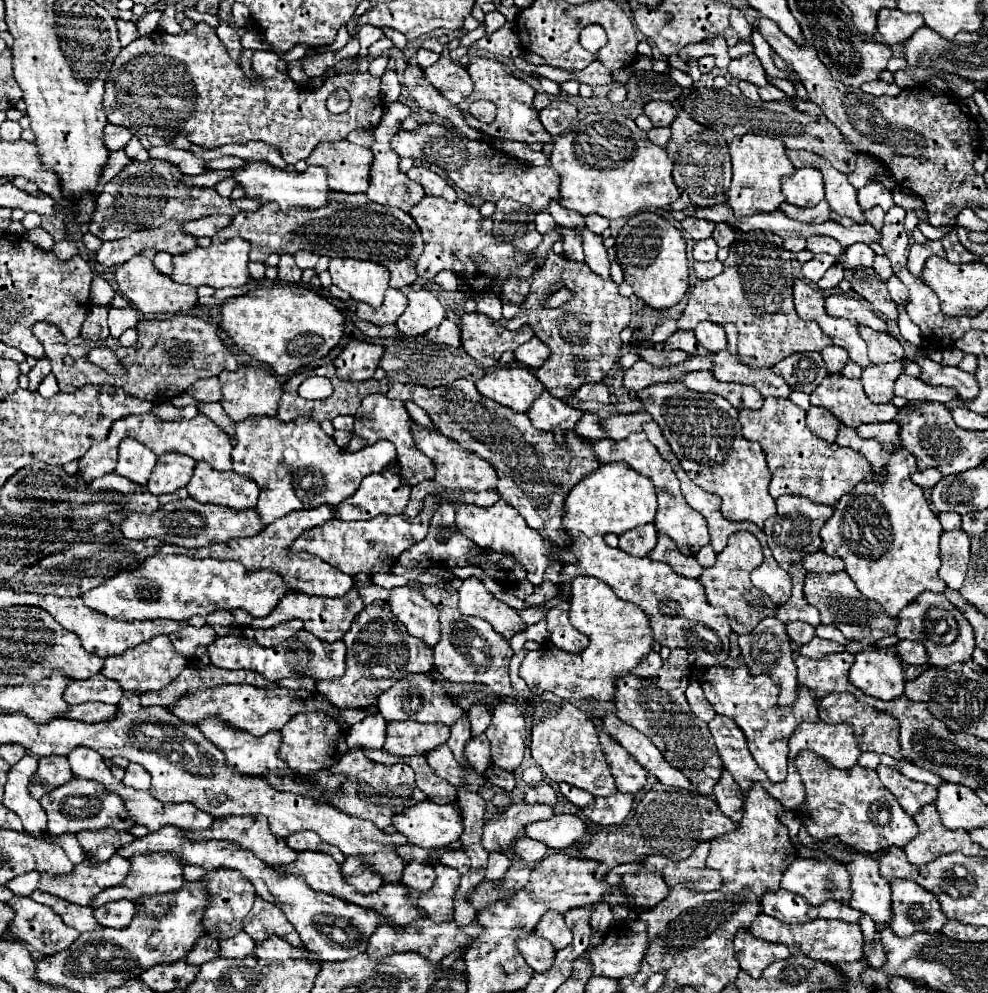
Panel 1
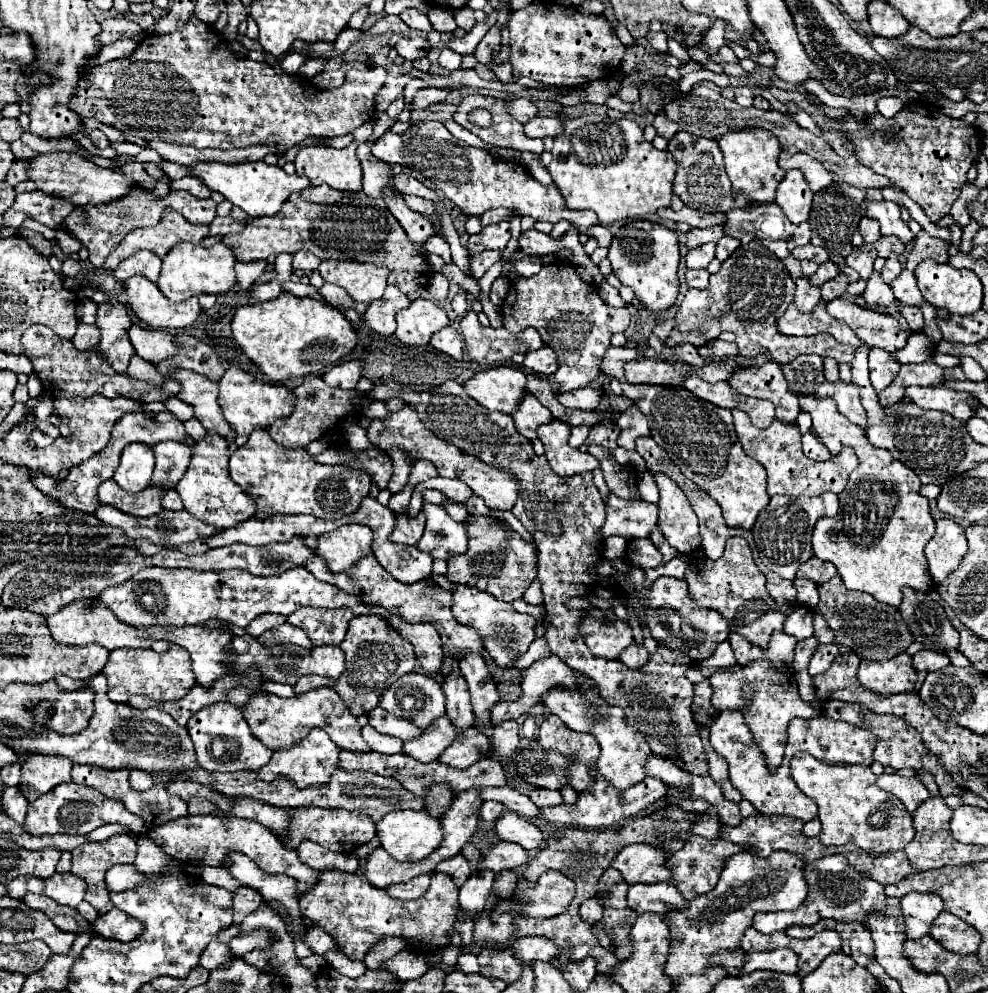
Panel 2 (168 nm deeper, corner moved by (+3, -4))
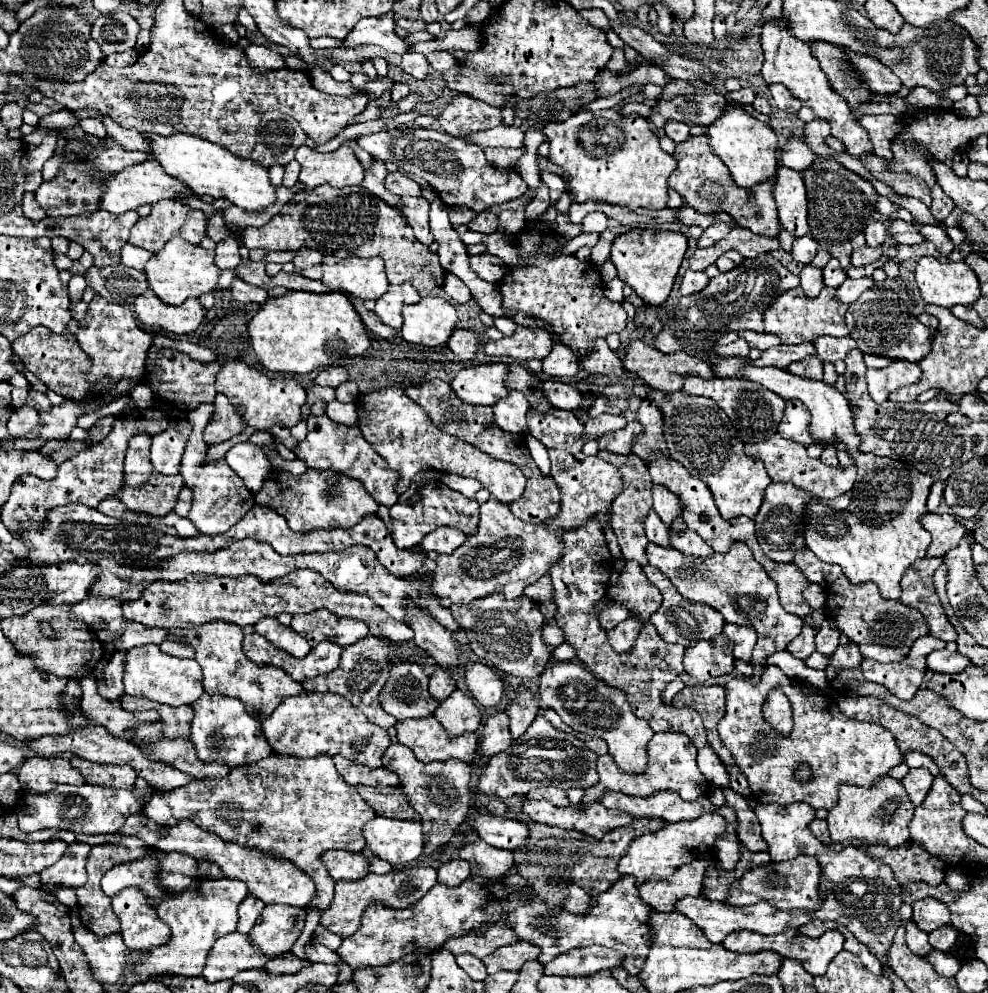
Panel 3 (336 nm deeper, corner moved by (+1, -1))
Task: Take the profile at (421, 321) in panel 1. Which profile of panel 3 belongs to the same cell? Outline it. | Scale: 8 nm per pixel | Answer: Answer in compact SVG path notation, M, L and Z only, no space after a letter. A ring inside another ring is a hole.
M424 297L420 303L408 305L406 309L402 309L402 315L404 315L404 325L402 325L400 333L404 335L404 341L416 343L416 345L426 345L426 347L446 345L452 331L456 329L456 321L458 321L454 305L442 297Z

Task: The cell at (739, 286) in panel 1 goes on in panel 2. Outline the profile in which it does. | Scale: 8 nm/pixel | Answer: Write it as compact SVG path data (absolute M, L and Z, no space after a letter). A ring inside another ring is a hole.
M754 238L752 242L736 248L736 252L722 262L720 272L710 276L710 286L706 290L688 290L676 312L676 328L666 340L666 346L684 342L700 346L716 338L718 332L728 330L736 334L738 356L742 358L756 358L764 354L772 362L784 366L800 354L818 354L822 358L850 362L854 358L854 348L838 344L830 334L796 338L778 332L778 318L786 312L792 298L794 280L790 278L784 262L764 248L758 238Z

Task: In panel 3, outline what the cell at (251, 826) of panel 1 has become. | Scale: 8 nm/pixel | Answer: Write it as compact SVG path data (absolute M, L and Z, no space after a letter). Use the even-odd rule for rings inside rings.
M180 821L178 825L168 827L168 835L160 837L156 847L166 853L178 851L194 859L208 859L218 863L228 879L244 881L248 885L248 895L264 901L266 905L282 903L282 905L306 907L310 903L310 897L314 897L314 883L310 881L310 877L306 877L306 873L298 873L298 869L294 869L290 861L274 861L274 857L262 857L262 853L258 855L256 849L254 853L250 853L250 849L242 849L242 845L220 841L220 837L196 829L192 821Z

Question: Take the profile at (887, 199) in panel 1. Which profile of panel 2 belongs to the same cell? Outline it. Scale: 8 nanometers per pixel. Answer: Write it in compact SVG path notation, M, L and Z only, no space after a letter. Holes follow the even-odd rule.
M870 200L870 202L866 202L866 216L878 220L880 222L880 232L886 234L886 236L898 236L904 244L914 238L908 224L902 222L900 206L896 202Z

